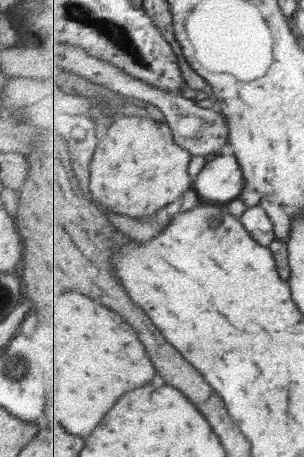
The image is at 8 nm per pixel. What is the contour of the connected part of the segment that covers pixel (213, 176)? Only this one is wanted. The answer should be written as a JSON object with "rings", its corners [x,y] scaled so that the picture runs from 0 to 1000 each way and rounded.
{"rings":[[[720,339],[678,357],[638,392],[635,411],[684,442],[753,442],[786,435],[809,407],[809,387],[773,339]]]}

